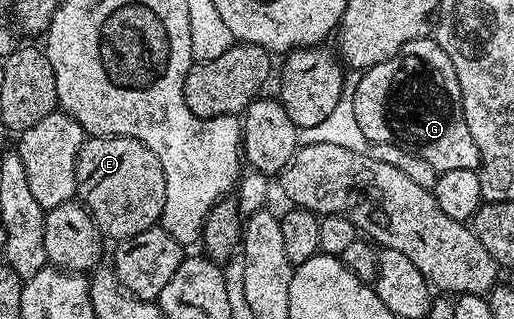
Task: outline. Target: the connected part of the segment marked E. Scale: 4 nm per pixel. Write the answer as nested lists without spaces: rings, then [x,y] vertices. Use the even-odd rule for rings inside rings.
[[[103,135],[87,138],[80,153],[76,157],[76,195],[83,207],[94,218],[98,231],[107,240],[121,241],[136,233],[144,233],[144,229],[159,226],[164,209],[164,169],[152,153],[138,139],[129,139],[123,135]]]

